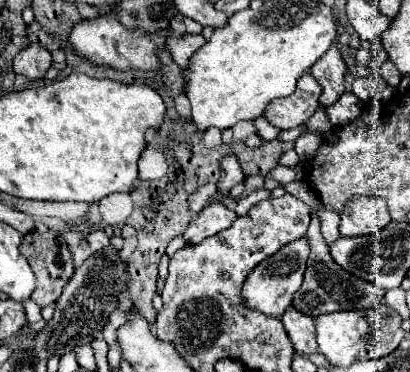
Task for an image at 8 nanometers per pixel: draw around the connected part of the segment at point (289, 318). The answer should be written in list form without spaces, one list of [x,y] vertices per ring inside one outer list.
[[[287,306],[281,320],[299,354],[317,354],[319,352],[319,346],[315,344],[315,322],[311,316],[297,312],[293,306]]]

